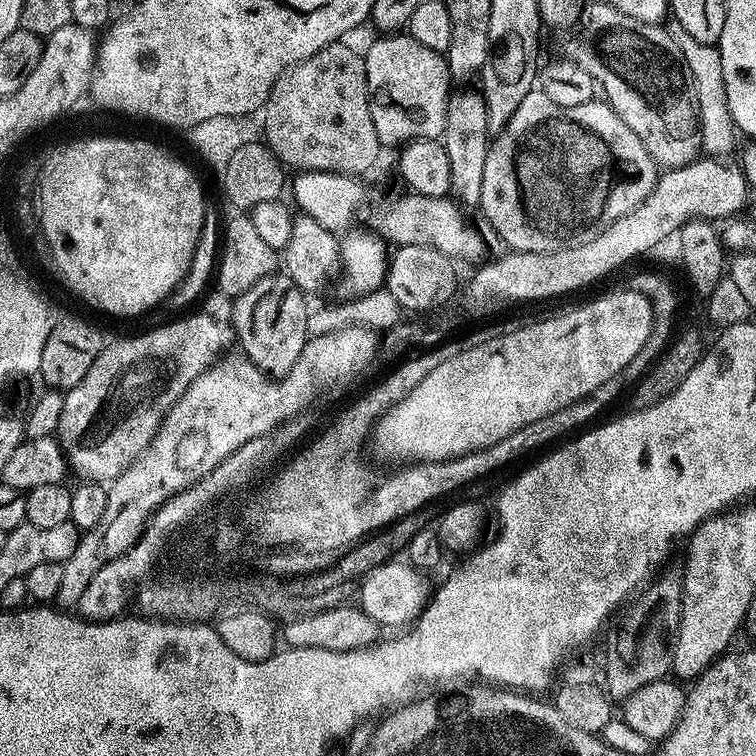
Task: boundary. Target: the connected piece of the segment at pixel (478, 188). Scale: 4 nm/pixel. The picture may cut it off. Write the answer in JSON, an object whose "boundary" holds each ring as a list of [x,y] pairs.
{"boundary":[[[479,91],[460,92],[457,96],[456,93],[449,95],[444,131],[446,135],[442,143],[450,158],[451,191],[457,201],[465,205],[479,205],[482,194],[482,170],[486,170],[486,154],[490,143],[488,107]]]}

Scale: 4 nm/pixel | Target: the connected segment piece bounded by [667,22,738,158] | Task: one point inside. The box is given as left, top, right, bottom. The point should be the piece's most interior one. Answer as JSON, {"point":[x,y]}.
{"point":[717,130]}

